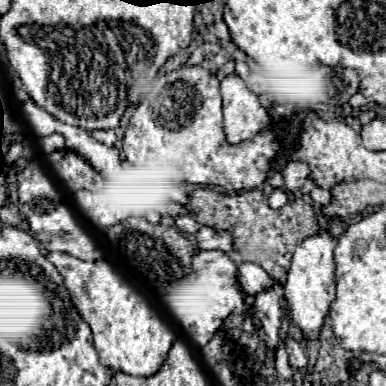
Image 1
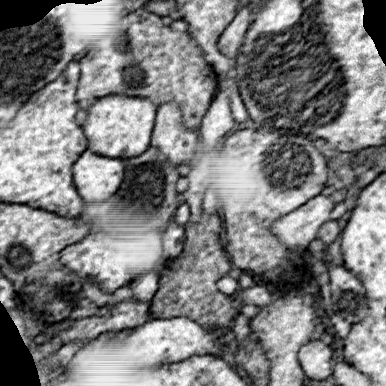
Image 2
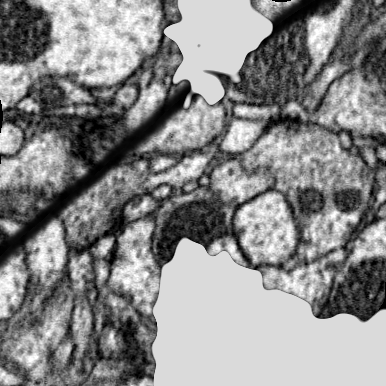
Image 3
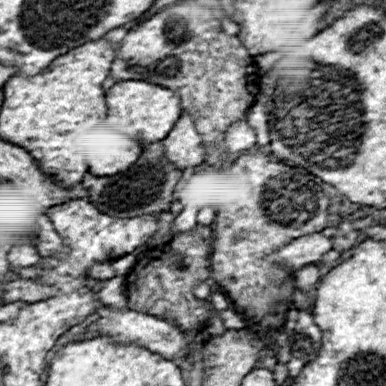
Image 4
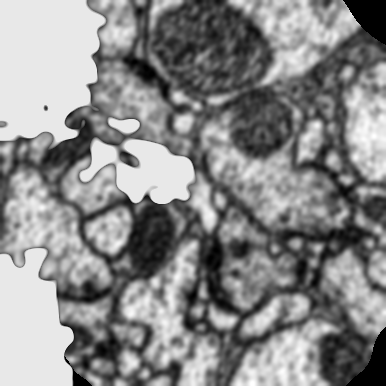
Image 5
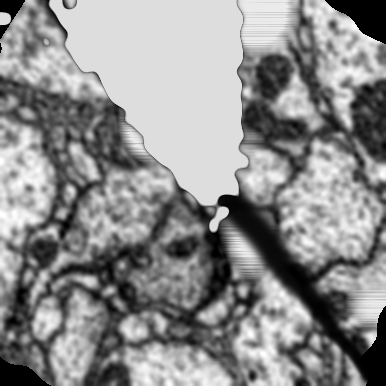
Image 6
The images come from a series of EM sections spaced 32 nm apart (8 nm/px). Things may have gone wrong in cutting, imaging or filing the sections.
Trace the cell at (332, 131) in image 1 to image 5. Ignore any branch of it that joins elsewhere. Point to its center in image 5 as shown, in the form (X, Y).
(342, 278)

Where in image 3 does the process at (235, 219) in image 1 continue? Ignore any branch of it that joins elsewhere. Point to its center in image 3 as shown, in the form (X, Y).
(92, 209)

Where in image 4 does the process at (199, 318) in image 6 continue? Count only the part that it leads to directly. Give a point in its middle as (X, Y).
(110, 293)

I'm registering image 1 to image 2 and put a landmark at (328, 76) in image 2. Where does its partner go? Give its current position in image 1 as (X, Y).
(109, 36)

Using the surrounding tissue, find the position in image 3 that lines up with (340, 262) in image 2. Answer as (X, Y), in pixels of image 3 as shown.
(93, 91)

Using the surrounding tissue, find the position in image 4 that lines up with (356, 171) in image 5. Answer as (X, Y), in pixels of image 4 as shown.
(314, 304)

